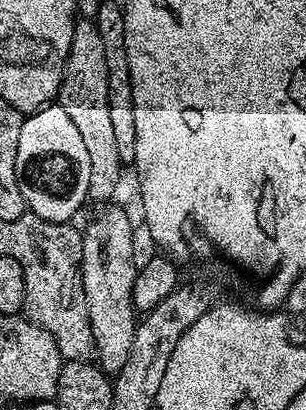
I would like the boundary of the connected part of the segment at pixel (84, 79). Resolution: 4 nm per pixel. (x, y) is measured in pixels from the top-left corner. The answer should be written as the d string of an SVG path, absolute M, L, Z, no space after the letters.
M82 19L77 22L74 31L74 42L70 48L70 57L66 61L66 70L62 76L62 86L58 88L57 104L68 111L72 123L80 130L80 136L84 139L84 151L88 151L88 187L86 197L97 203L110 203L115 200L114 192L122 181L124 166L120 154L116 148L116 139L112 128L112 119L108 112L108 59L104 59L104 42L100 39L100 31L97 24L90 19Z

